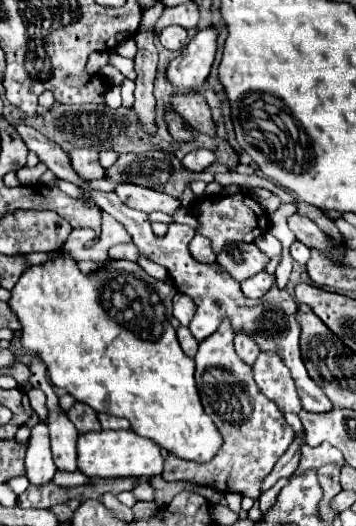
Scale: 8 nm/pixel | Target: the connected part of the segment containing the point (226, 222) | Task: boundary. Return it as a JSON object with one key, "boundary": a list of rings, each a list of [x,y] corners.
{"boundary":[[[235,193],[235,195],[213,195],[213,197],[205,197],[205,199],[199,199],[193,207],[193,215],[199,219],[199,229],[197,233],[199,235],[205,235],[211,239],[213,243],[213,251],[215,253],[221,253],[221,249],[227,245],[227,243],[239,243],[239,241],[245,241],[245,243],[253,243],[257,237],[261,237],[267,227],[269,227],[269,219],[267,219],[267,213],[263,211],[263,207],[251,199],[249,195],[245,193]]]}

